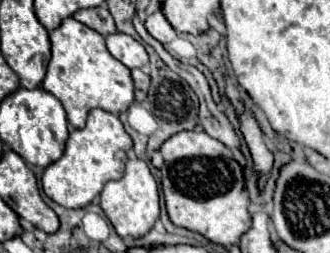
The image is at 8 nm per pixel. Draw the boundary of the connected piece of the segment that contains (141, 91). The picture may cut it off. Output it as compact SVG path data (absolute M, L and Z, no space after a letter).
M133 69L131 77L133 77L133 85L135 85L135 101L143 101L147 97L147 89L149 89L149 75L143 73L141 69Z

